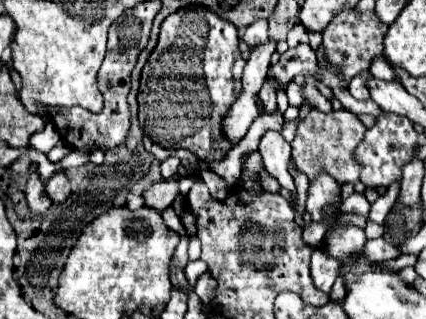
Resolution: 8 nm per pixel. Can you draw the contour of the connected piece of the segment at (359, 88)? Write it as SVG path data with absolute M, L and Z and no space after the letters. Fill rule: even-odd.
M369 70L361 72L359 76L355 76L351 82L349 82L349 94L357 100L369 100L369 90L365 86L365 78L371 78Z

